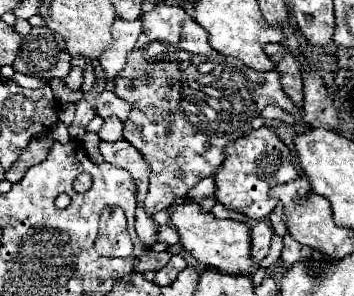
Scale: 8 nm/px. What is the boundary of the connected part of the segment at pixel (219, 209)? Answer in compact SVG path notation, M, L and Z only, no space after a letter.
M216 203L216 205L212 207L212 213L214 213L216 217L220 217L220 219L226 219L226 217L230 217L230 219L236 219L236 221L244 221L244 219L246 219L242 213L230 211L230 209L226 209L226 207L224 207L224 205L220 205L220 203Z

